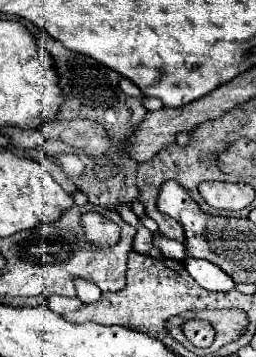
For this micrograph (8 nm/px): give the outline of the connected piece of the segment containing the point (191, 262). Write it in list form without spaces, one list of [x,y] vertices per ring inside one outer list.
[[[188,258],[186,260],[186,270],[206,290],[230,292],[234,288],[234,282],[228,278],[228,274],[222,272],[218,266],[212,266],[212,262]]]

